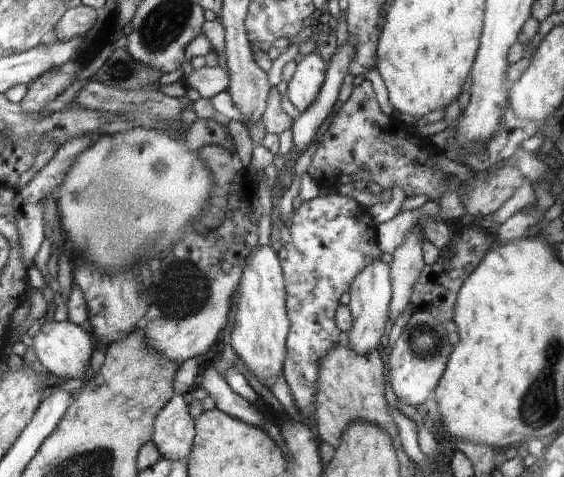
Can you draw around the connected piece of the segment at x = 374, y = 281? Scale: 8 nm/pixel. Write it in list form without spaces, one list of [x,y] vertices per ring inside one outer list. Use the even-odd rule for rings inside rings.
[[[375,258],[371,264],[361,268],[361,272],[355,276],[349,286],[350,300],[349,312],[351,312],[353,325],[351,332],[347,333],[347,339],[351,348],[358,354],[367,354],[371,350],[380,350],[385,344],[384,335],[388,331],[389,308],[391,301],[391,274],[390,264],[380,258]]]

